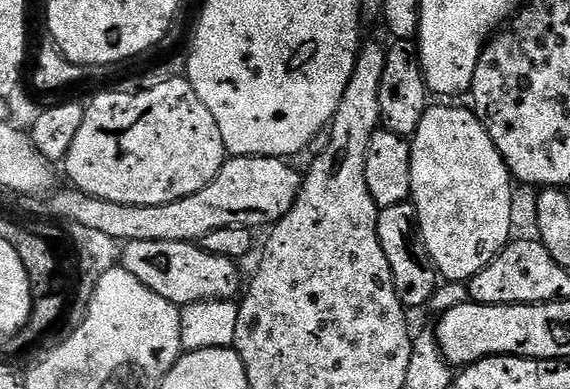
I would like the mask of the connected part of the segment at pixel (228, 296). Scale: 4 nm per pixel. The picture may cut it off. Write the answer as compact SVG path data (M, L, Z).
M128 241L122 247L119 264L135 274L143 286L178 306L197 304L201 300L236 301L243 292L238 261L206 252L197 242Z

